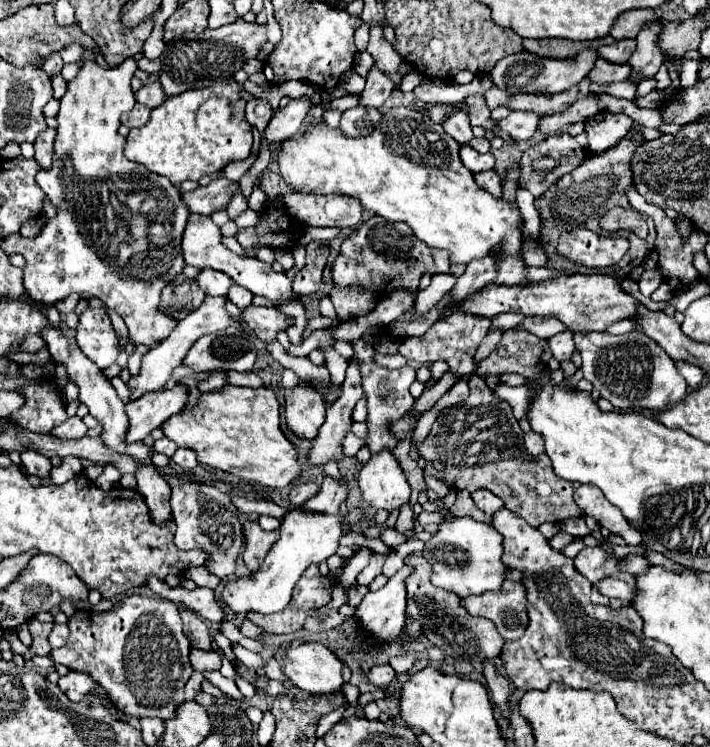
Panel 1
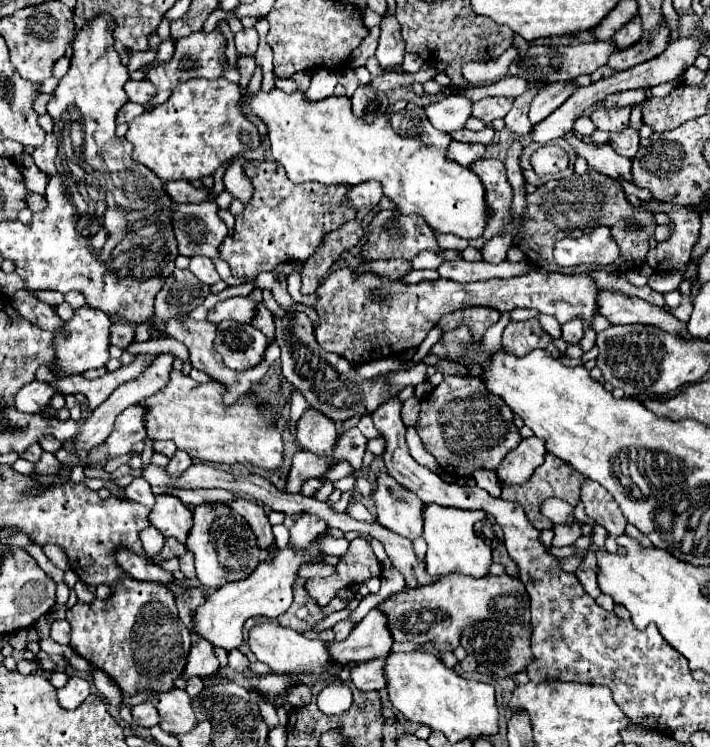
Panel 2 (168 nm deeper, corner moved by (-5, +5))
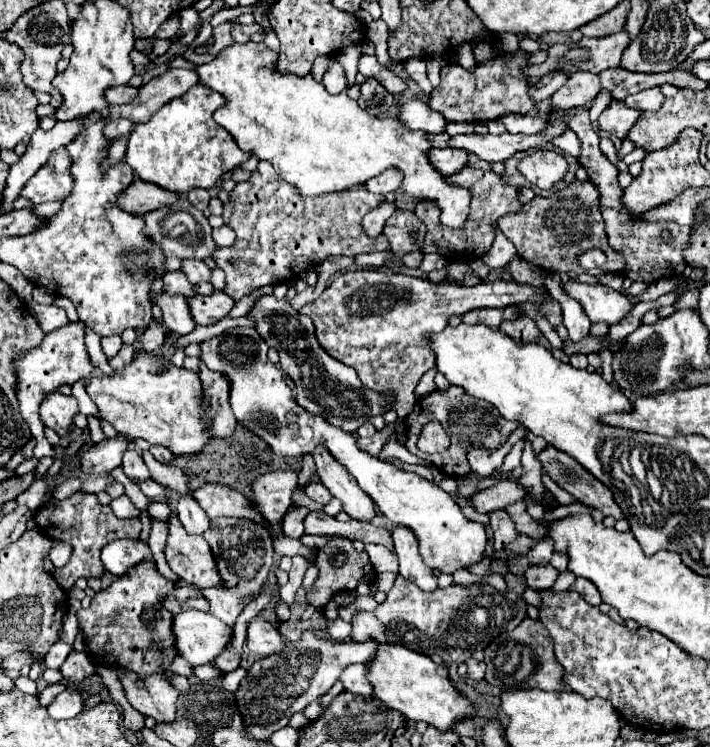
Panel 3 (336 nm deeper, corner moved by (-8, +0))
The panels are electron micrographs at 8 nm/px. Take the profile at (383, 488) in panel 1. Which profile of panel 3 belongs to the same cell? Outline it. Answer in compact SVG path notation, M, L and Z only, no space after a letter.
M396 526L392 530L396 556L400 560L400 574L408 580L414 580L416 586L422 590L434 590L436 578L432 576L432 570L422 562L422 556L418 552L418 540L412 530L406 530L406 526Z

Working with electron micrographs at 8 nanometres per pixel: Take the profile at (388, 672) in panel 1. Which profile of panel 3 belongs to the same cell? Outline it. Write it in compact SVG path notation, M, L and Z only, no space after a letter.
M352 664L352 666L348 666L342 672L340 680L344 684L344 690L348 690L352 694L358 694L358 696L364 696L364 698L370 698L374 694L374 688L366 680L366 666L364 664Z

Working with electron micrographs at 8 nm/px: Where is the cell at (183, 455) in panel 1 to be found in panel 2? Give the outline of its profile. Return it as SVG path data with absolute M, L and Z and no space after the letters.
M177 451L171 459L169 459L169 463L165 465L167 467L167 471L173 475L173 473L183 473L185 469L189 469L191 467L191 457L187 455L187 453L183 453L183 451Z

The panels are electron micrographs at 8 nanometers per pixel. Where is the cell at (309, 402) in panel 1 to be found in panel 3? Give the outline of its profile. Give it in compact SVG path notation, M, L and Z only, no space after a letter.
M318 446L318 450L314 450L314 460L322 484L332 496L342 500L344 512L348 512L354 520L370 520L374 516L372 498L360 490L358 482L346 474L346 468L340 462L334 462L334 456L326 452L326 446Z

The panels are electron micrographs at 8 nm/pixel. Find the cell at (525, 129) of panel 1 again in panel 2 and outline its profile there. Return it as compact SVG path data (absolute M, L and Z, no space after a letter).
M579 75L575 79L571 79L571 83L549 83L549 87L545 87L531 103L529 109L529 121L531 125L543 121L547 115L551 115L557 107L561 107L575 89L579 87L587 87L591 85L591 77L589 75Z

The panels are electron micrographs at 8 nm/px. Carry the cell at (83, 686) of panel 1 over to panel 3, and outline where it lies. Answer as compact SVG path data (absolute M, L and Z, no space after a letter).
M64 690L52 700L52 704L48 706L48 712L56 720L66 720L66 718L78 716L82 708L84 708L82 694L78 690Z

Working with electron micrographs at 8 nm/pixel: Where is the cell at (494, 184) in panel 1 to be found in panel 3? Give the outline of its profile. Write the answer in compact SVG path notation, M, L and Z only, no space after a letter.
M464 168L456 174L452 174L448 178L452 184L460 184L464 188L470 188L472 190L472 204L470 204L470 214L468 214L468 220L462 228L458 230L450 230L450 228L442 228L438 216L438 206L432 204L432 202L418 202L416 204L416 210L414 214L418 216L418 220L422 220L428 228L426 232L426 242L424 242L424 252L436 252L436 254L442 254L444 258L448 260L458 260L458 262L464 262L464 260L476 260L476 258L482 258L494 238L496 238L496 224L498 224L498 218L510 214L510 212L516 212L516 210L522 210L522 204L518 202L518 194L516 194L516 188L514 186L506 186L506 182L502 182L502 176L492 172L492 170L476 170L476 168Z

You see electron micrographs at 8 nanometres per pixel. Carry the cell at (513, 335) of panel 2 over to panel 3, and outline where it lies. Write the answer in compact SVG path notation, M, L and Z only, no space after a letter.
M520 316L520 318L512 320L512 322L502 322L500 330L506 336L514 338L516 342L540 342L540 336L542 336L536 322L532 318L528 318L528 316Z

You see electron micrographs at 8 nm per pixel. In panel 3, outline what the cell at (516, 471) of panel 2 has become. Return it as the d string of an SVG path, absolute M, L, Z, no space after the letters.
M502 478L502 480L498 480L492 488L474 494L474 496L470 498L470 502L472 502L472 506L476 508L476 512L488 514L488 512L506 508L508 504L514 504L514 502L522 500L524 494L526 494L526 490L524 490L524 486L520 484L520 480Z

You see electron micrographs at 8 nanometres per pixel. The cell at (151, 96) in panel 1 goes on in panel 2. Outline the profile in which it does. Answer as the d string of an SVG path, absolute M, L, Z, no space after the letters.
M147 79L127 81L125 83L125 93L127 93L129 101L133 101L133 103L147 103L155 95L155 87Z

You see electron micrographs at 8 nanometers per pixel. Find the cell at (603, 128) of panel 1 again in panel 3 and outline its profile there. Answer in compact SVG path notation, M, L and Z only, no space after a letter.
M614 100L614 102L600 114L598 124L600 124L600 128L602 128L604 132L608 132L608 134L612 134L612 136L616 136L616 138L622 140L622 138L630 132L630 128L632 128L634 122L638 120L638 116L640 116L638 110L624 106L624 102L616 102L616 100Z

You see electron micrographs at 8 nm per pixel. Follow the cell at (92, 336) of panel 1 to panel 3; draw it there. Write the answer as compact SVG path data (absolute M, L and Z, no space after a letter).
M80 320L68 322L66 326L46 334L44 342L38 348L22 354L16 360L16 376L18 376L16 392L18 392L18 400L20 400L20 412L22 412L22 418L26 420L26 424L30 426L30 432L36 440L36 448L34 448L36 458L44 458L44 456L54 458L54 448L44 438L44 424L38 416L38 406L42 402L42 394L54 392L64 384L74 384L78 380L90 378L90 374L96 370L90 356L88 356L84 336L86 336L86 324L84 322L80 322Z

